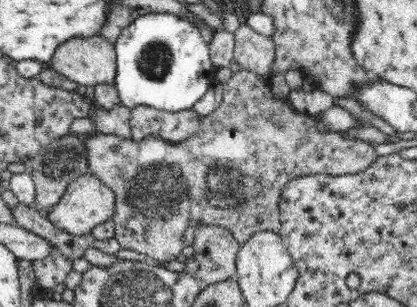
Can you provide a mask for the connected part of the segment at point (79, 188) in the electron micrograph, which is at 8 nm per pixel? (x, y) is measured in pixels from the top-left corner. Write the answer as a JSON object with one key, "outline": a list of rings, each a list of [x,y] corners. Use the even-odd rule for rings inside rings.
{"outline":[[[90,172],[73,180],[67,186],[62,198],[60,198],[54,207],[46,210],[44,216],[59,229],[69,232],[72,235],[82,236],[91,234],[95,226],[112,219],[114,212],[114,191]]]}

